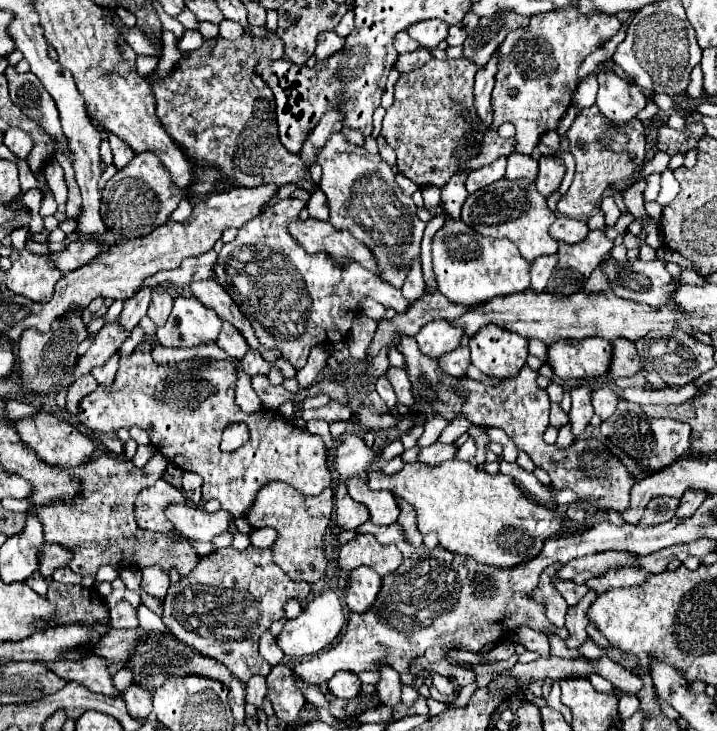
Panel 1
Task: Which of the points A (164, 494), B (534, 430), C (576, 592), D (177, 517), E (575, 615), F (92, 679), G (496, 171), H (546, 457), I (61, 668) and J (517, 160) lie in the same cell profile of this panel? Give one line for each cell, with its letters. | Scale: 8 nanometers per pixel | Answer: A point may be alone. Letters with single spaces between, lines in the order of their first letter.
A
B H
C
D
E
F I
G
J

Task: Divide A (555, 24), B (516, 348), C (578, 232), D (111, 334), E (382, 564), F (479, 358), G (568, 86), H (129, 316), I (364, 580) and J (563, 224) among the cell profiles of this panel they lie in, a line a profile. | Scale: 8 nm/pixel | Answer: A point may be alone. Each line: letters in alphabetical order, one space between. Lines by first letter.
A G
B F
C J
D
E
H
I

